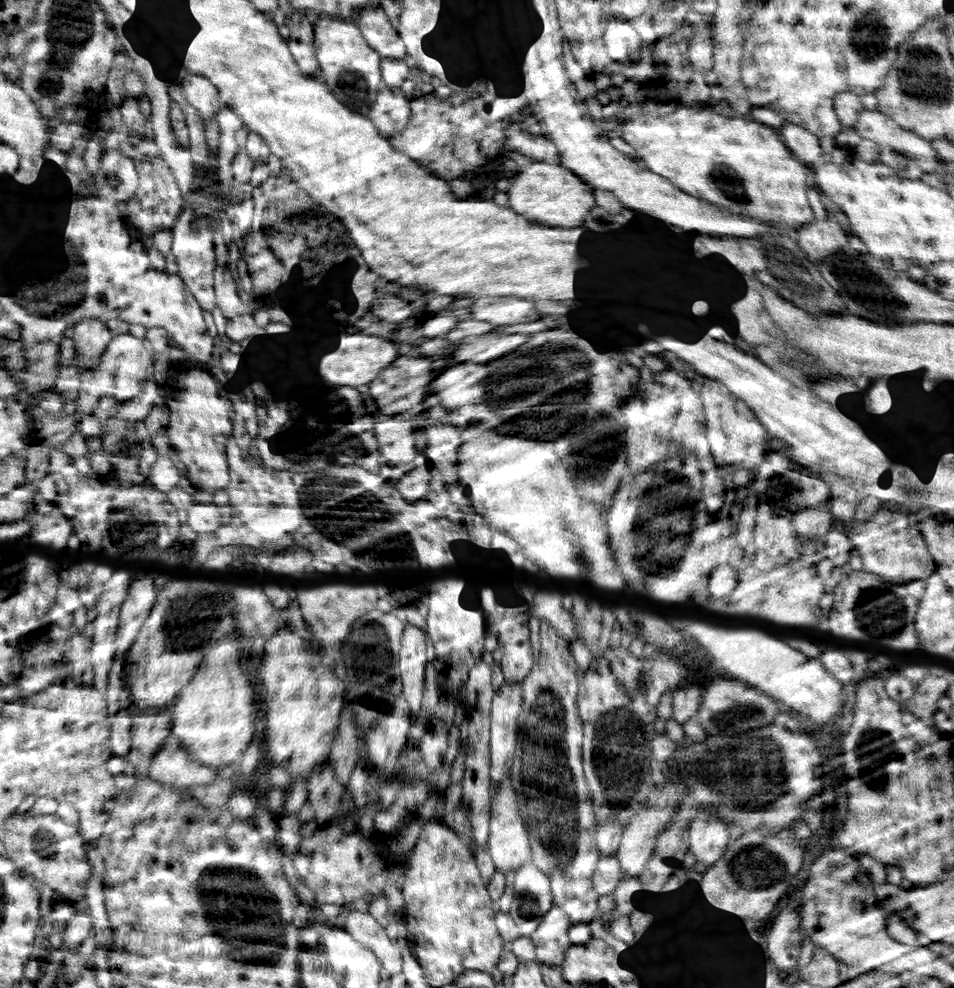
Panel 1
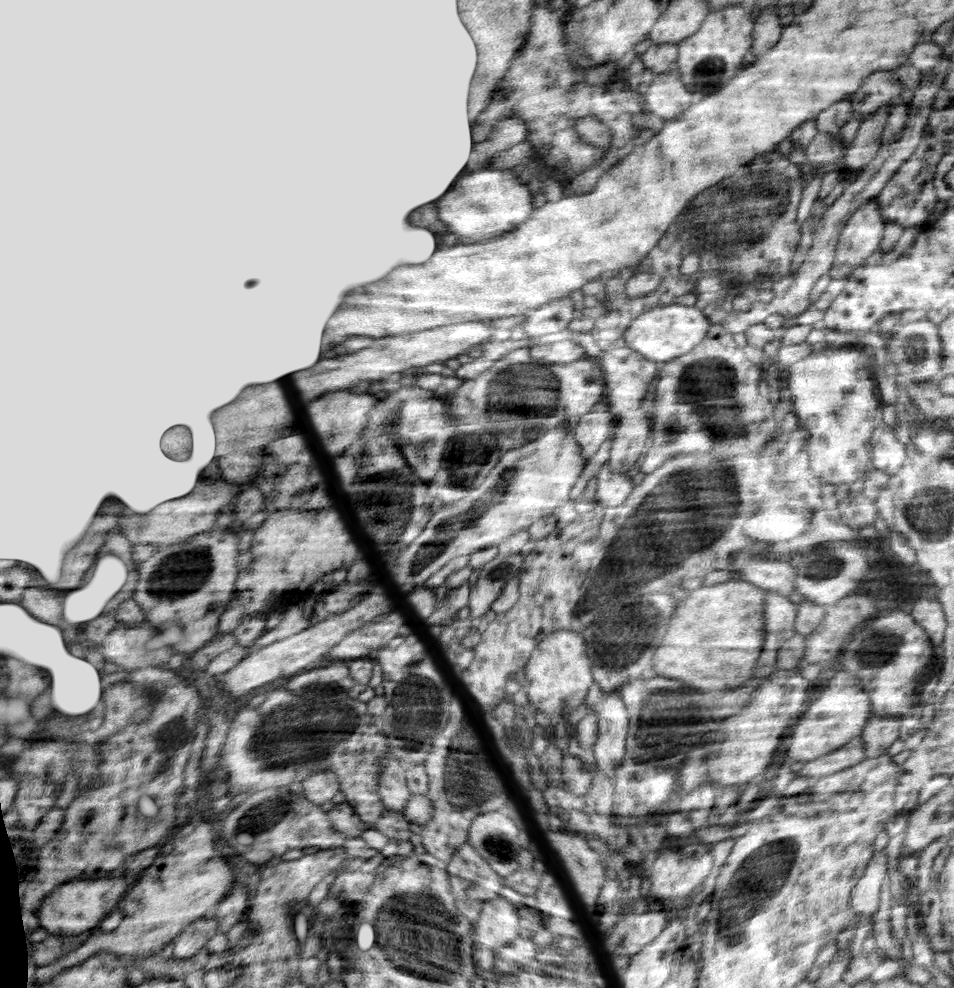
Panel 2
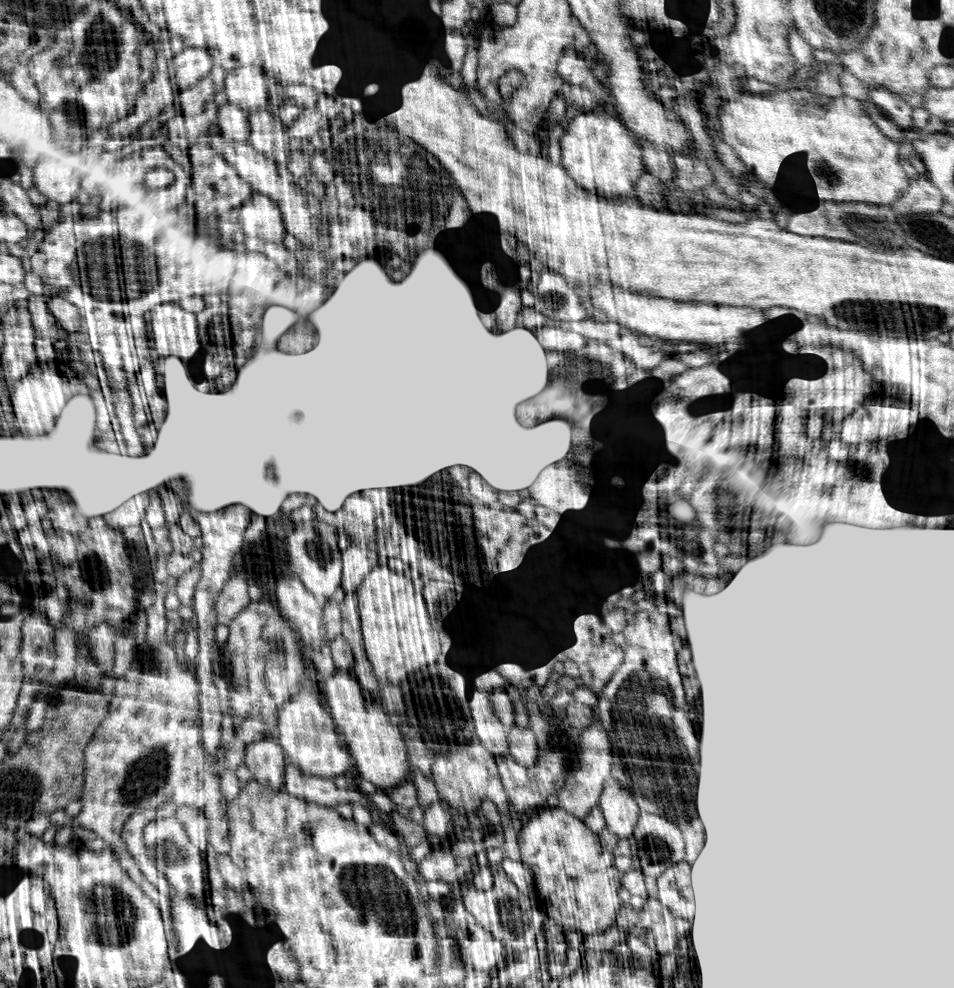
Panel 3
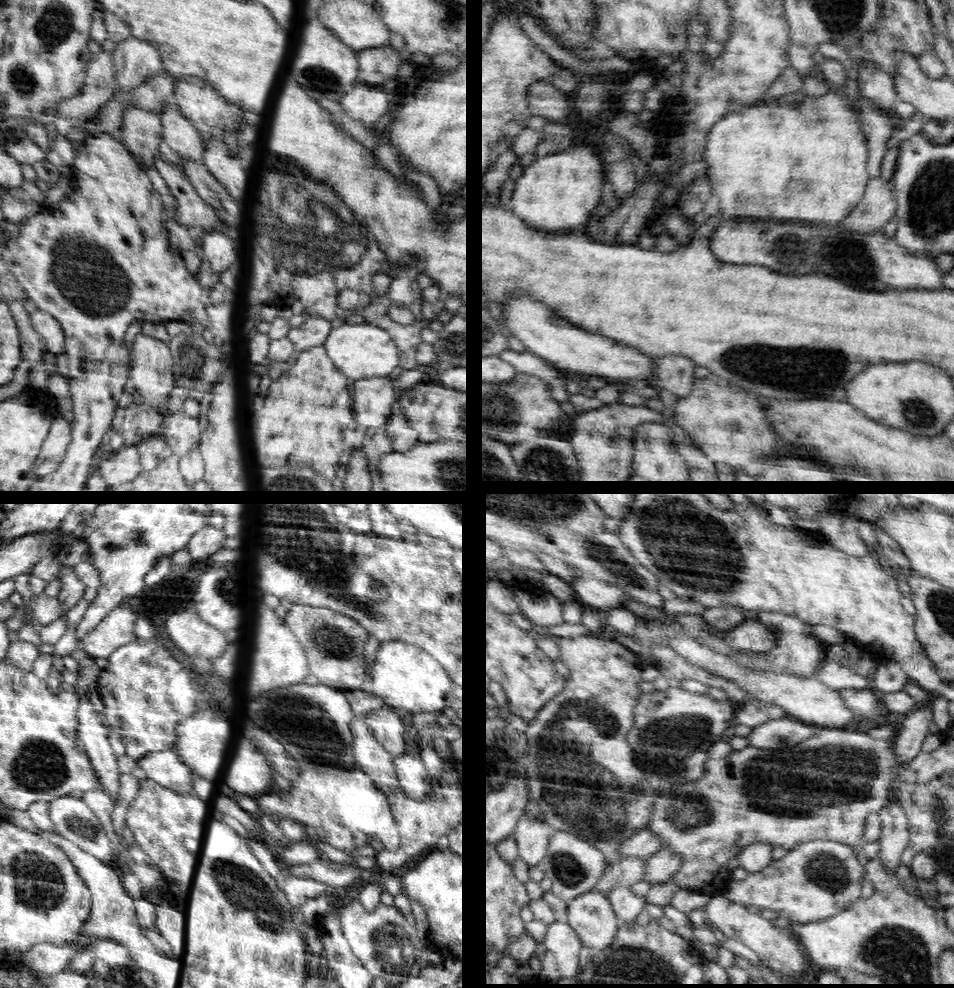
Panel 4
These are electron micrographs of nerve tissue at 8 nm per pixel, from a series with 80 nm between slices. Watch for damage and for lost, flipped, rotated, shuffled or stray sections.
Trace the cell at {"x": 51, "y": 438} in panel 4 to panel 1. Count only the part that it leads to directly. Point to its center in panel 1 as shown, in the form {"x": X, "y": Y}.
{"x": 8, "y": 475}

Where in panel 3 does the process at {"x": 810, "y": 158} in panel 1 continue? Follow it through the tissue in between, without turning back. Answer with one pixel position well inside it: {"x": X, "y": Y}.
{"x": 895, "y": 108}

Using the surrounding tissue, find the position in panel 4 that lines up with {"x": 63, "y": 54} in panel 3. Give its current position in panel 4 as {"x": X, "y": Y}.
{"x": 16, "y": 19}

